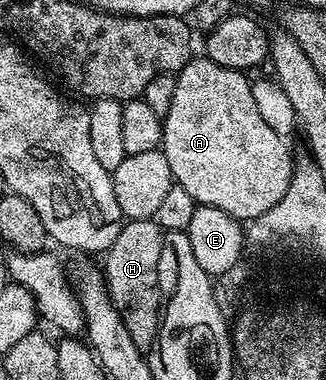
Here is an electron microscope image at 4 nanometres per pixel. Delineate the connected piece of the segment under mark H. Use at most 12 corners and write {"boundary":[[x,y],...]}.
{"boundary":[[124,221],[101,269],[133,344],[159,337],[164,230]]}

